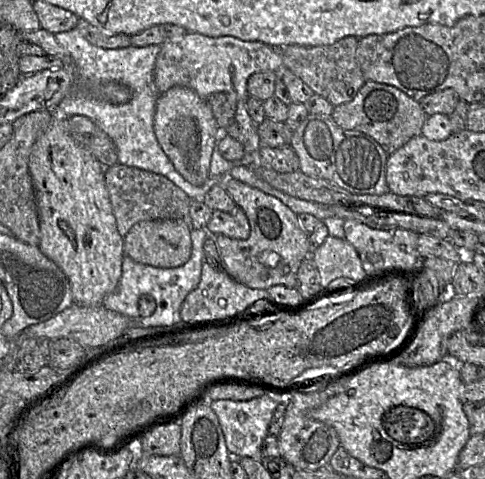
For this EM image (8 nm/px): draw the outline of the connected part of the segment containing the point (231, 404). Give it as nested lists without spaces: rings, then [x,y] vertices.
[[[263,395],[248,401],[217,400],[209,405],[219,420],[232,458],[249,457],[262,461],[261,445],[269,434],[269,425],[279,402],[280,398]]]

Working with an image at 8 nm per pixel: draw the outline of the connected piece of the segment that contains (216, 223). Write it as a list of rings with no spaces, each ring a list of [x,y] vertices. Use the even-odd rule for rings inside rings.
[[[238,206],[230,213],[213,211],[206,230],[212,236],[221,234],[237,240],[246,240],[250,236],[250,225],[244,212]]]

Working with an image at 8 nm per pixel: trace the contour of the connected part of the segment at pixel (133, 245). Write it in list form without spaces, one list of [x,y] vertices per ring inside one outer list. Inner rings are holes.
[[[182,220],[141,221],[123,237],[124,254],[135,262],[156,268],[177,268],[188,262],[192,253],[191,223]]]

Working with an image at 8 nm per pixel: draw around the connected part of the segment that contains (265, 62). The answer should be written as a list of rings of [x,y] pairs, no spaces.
[[[186,32],[181,38],[167,39],[161,45],[154,68],[154,83],[160,94],[181,86],[194,90],[204,99],[215,92],[233,92],[237,102],[247,101],[247,81],[252,74],[265,71],[278,74],[282,68],[285,67],[280,50],[265,43]]]

